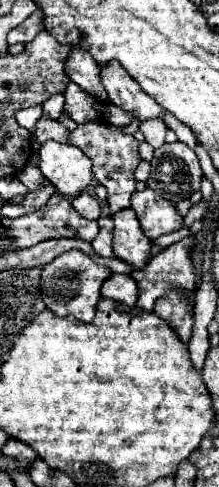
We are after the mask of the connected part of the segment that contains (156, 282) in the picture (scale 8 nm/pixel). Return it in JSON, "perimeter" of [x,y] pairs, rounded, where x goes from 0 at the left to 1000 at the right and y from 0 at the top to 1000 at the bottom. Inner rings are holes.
{"perimeter":[[[854,485],[826,497],[781,501],[772,509],[735,513],[699,530],[680,530],[680,538],[653,554],[607,554],[607,575],[626,579],[626,591],[635,591],[635,612],[616,620],[626,632],[689,641],[708,628],[708,616],[790,591],[836,591],[863,600],[890,595],[890,571],[900,567],[890,567],[890,542],[881,542],[881,501],[890,501],[890,489]]]}

